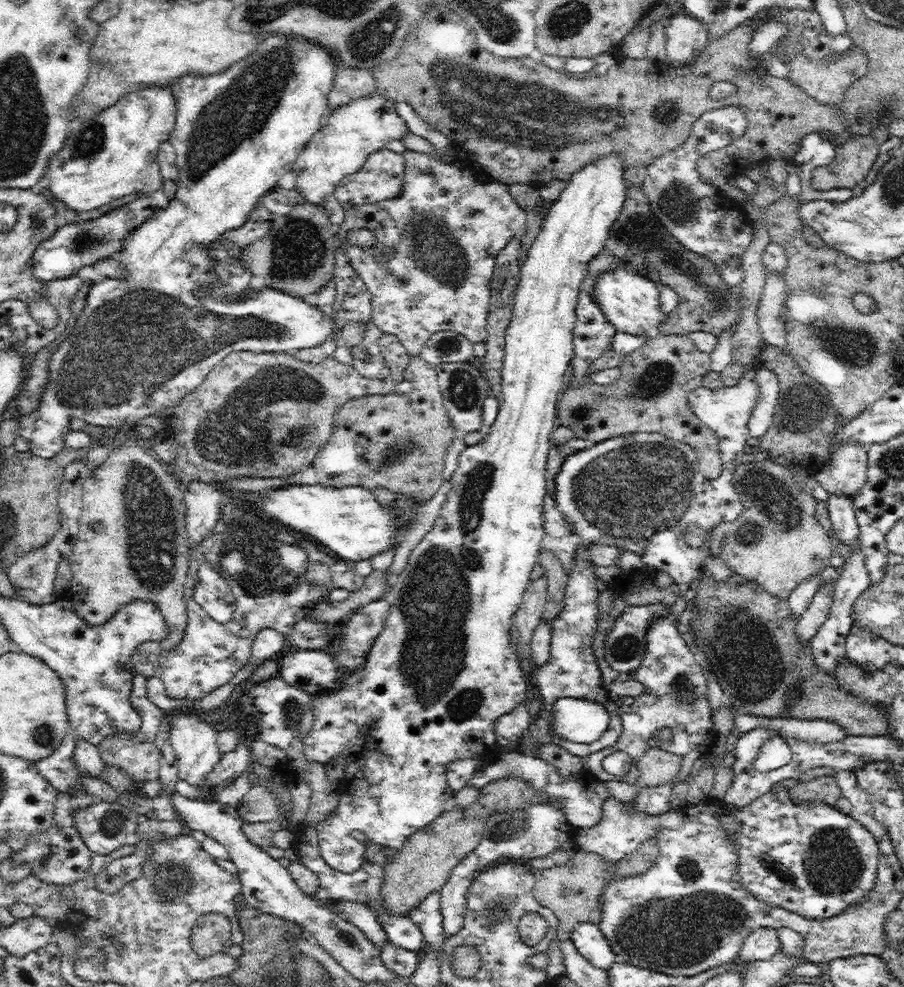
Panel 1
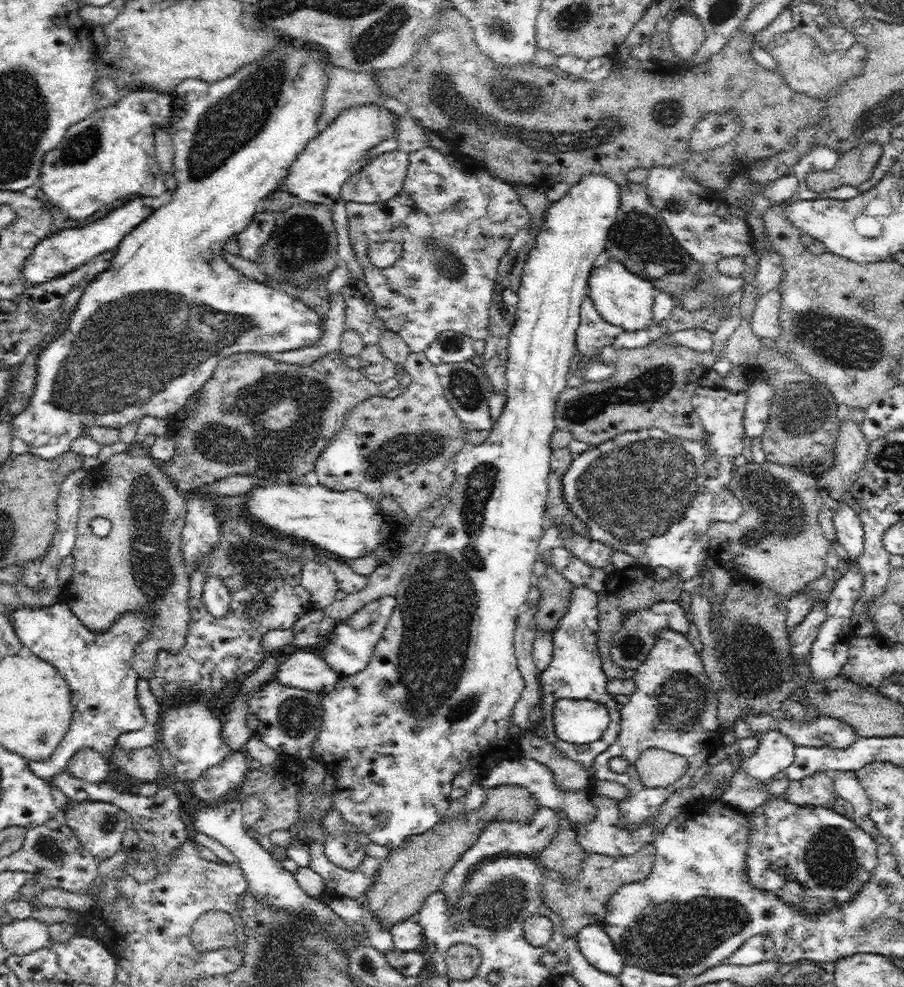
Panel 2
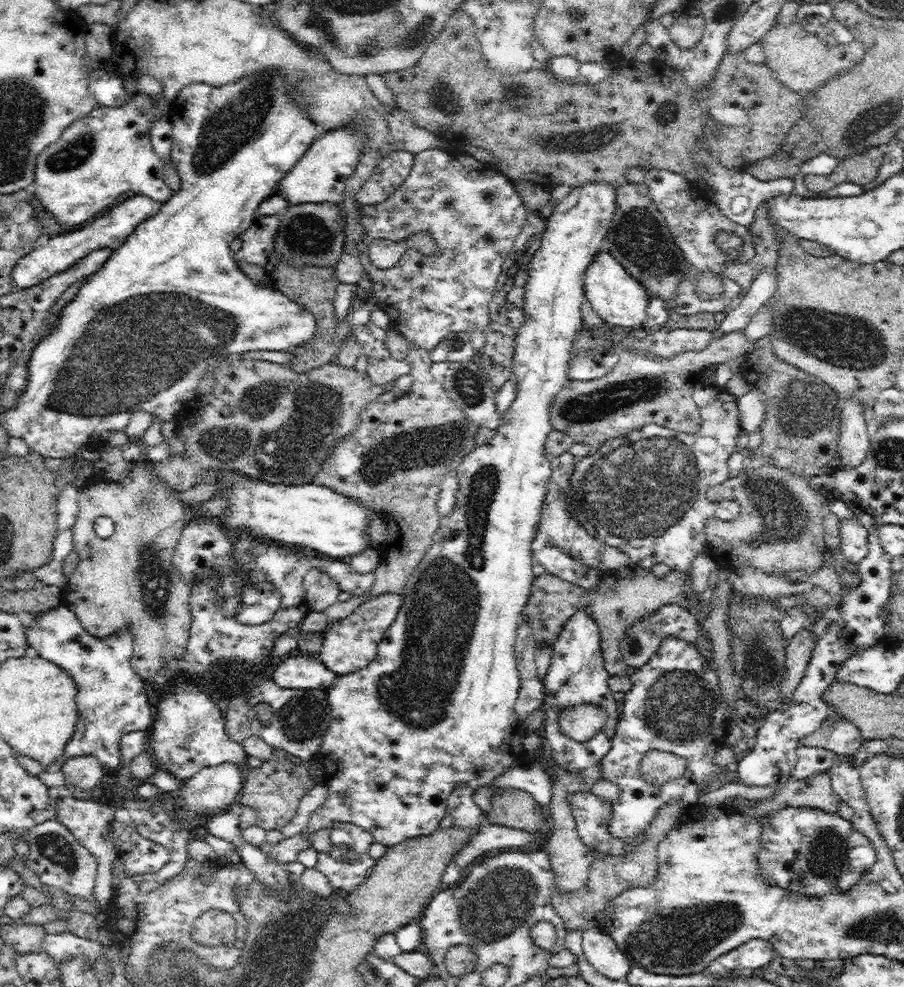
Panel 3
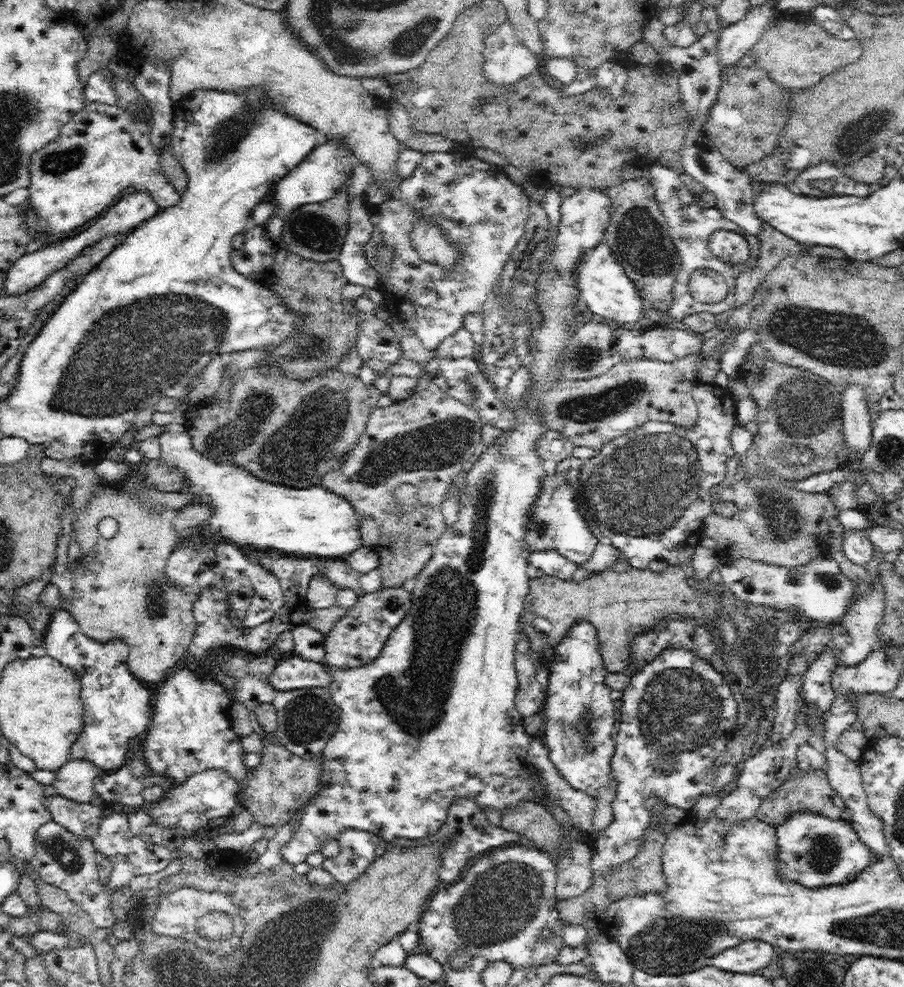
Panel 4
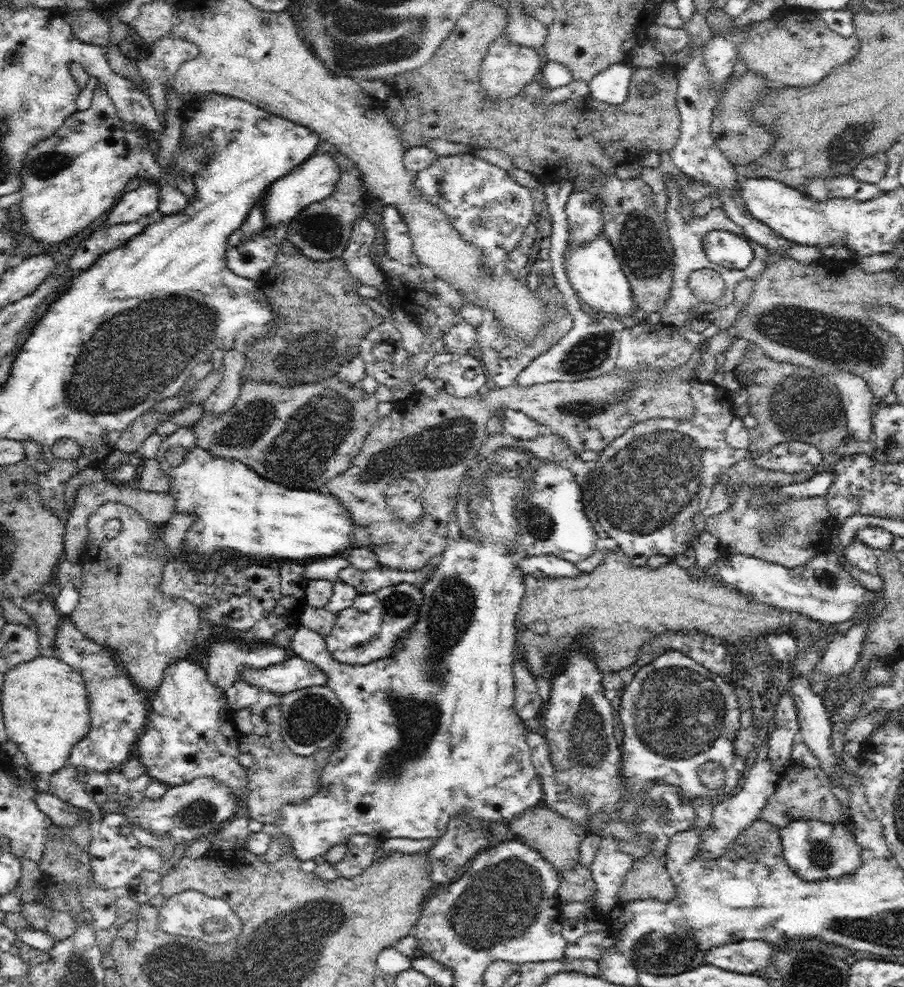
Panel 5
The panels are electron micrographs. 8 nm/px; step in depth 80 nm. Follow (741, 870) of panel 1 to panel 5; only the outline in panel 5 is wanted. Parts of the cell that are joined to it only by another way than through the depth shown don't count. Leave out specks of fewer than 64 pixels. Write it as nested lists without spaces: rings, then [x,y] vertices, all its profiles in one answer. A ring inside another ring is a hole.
[[[792,820],[780,829],[783,857],[788,867],[805,881],[838,879],[852,874],[862,864],[862,851],[854,833],[844,823],[828,824],[822,820]]]

